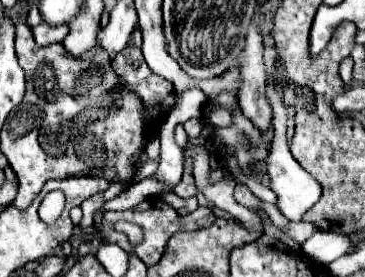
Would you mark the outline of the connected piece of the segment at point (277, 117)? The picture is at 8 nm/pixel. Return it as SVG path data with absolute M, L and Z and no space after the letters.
M269 80L269 90L267 90L271 108L273 108L273 124L275 124L275 140L273 140L273 148L271 154L267 158L267 162L263 164L265 172L271 176L271 190L277 194L279 198L279 210L283 212L283 216L287 216L291 222L301 222L305 212L321 198L321 188L319 184L299 166L299 162L291 156L287 138L285 138L285 130L287 130L287 108L281 102L279 92L273 86L273 80Z

